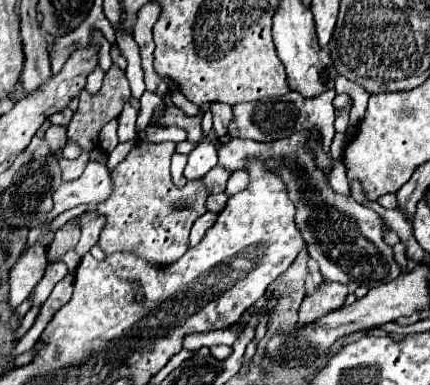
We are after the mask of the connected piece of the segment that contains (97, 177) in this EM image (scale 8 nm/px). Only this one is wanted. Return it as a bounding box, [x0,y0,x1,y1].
[39,161,113,223]

